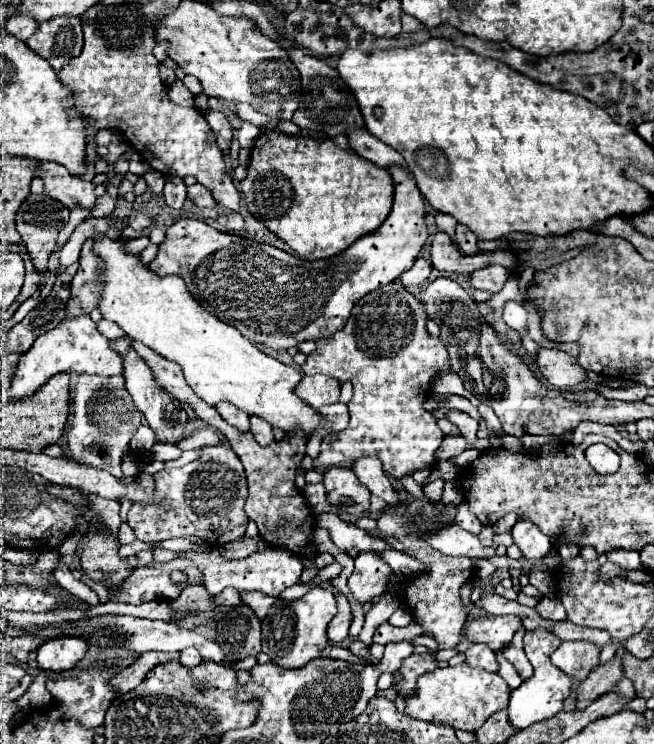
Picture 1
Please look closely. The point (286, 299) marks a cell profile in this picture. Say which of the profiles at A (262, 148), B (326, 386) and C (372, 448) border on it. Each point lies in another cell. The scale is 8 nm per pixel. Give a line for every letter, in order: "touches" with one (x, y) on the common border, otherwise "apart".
A: touches (361, 235)
B: apart
C: touches (373, 292)

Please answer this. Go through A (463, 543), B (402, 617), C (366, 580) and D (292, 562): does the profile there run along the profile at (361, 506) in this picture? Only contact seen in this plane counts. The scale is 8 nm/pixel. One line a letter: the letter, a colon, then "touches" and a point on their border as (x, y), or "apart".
A: apart
B: apart
C: apart
D: apart

